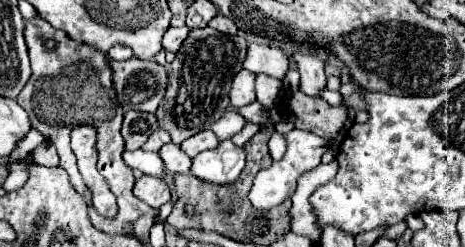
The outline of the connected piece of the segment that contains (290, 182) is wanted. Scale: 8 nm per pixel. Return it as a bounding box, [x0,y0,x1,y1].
[249,129,333,213]

